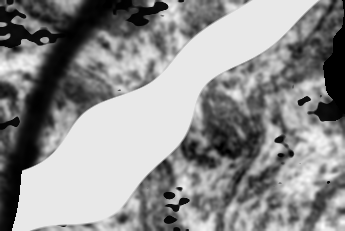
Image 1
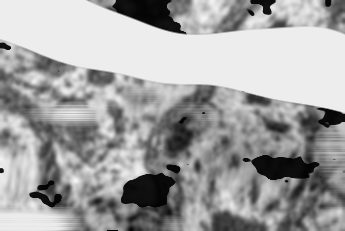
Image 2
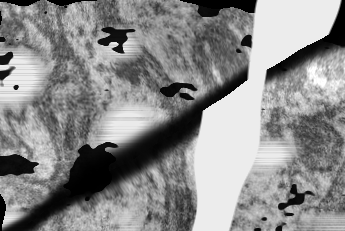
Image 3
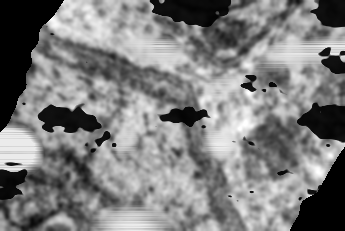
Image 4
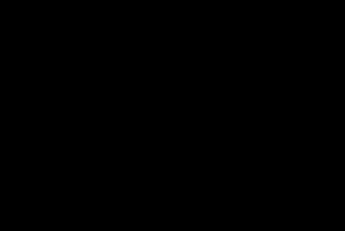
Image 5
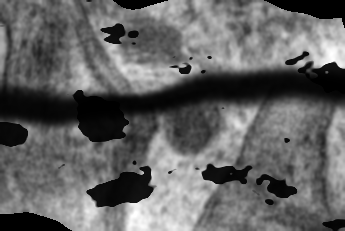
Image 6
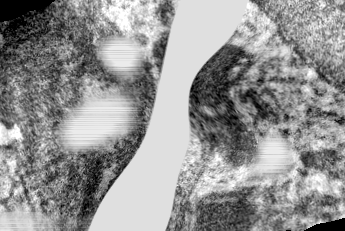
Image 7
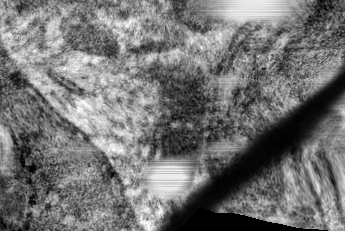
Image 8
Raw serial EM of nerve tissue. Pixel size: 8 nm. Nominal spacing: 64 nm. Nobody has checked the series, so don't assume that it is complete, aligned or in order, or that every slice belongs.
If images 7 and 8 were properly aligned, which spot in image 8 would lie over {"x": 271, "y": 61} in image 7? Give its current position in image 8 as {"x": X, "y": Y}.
{"x": 131, "y": 161}

